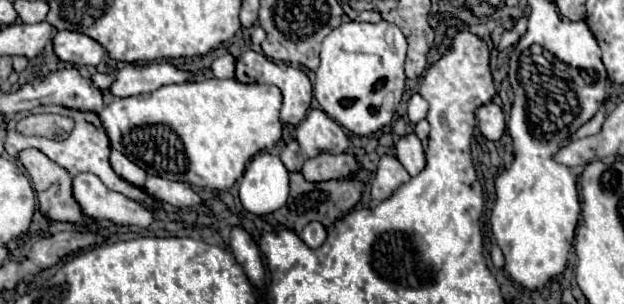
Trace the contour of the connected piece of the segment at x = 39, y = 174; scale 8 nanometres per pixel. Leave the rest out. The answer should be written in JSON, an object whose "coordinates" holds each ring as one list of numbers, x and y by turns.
{"coordinates":[[27,149,27,151,19,151,17,161,27,169,31,181,33,181,33,189,37,193,37,201,39,201,39,211,53,221,61,221,61,223,91,223,79,209,77,201,71,195,71,175,59,167,57,163,53,163,51,159,47,159,47,155,43,155,39,149]]}

